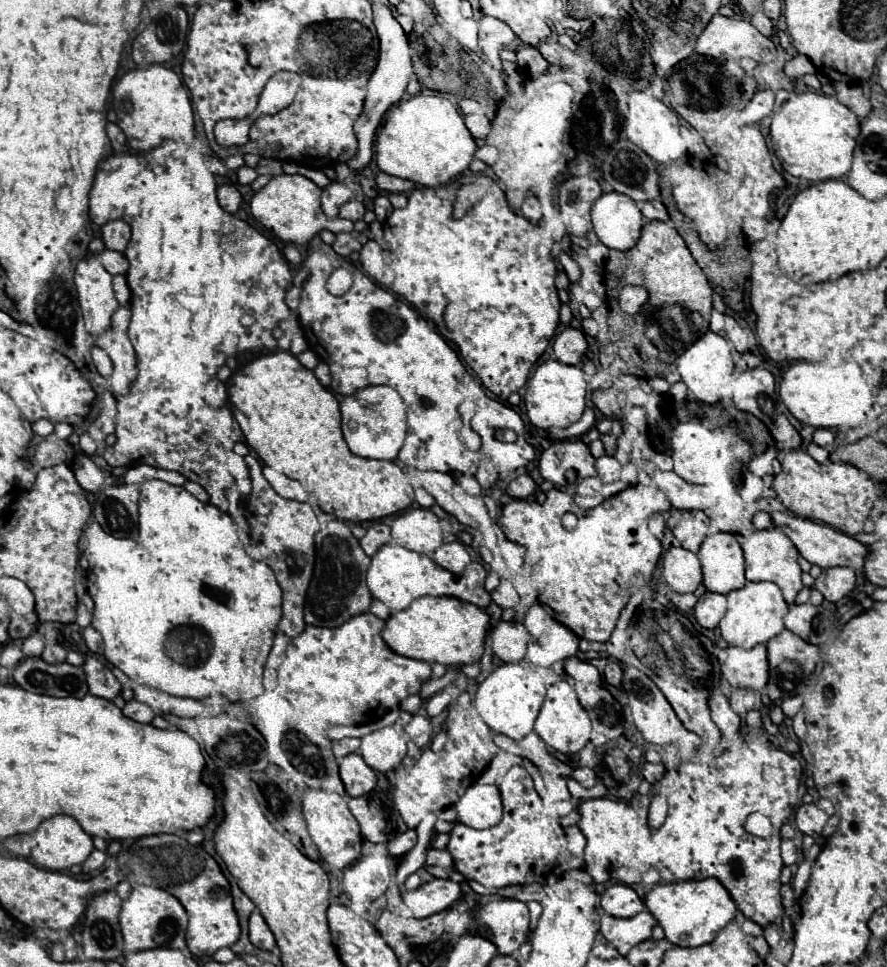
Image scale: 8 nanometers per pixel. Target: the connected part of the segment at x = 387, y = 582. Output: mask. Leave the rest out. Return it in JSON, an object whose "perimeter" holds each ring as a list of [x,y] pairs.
{"perimeter":[[[389,542],[381,546],[381,550],[377,550],[377,554],[371,558],[371,564],[367,568],[367,586],[369,586],[369,592],[375,598],[379,598],[389,610],[401,610],[419,596],[457,596],[477,608],[487,608],[491,600],[489,600],[489,594],[483,590],[485,576],[487,576],[485,566],[473,562],[463,574],[463,578],[455,582],[453,576],[441,566],[433,564],[429,556],[403,548],[395,542]]]}

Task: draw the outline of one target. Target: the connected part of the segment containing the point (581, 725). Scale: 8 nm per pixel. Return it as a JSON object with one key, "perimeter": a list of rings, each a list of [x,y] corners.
{"perimeter":[[[559,680],[559,682],[549,686],[543,708],[541,708],[541,712],[539,712],[537,720],[535,720],[535,732],[541,736],[541,740],[549,748],[555,748],[555,750],[559,750],[563,754],[581,752],[581,748],[589,742],[591,720],[589,720],[587,712],[579,706],[575,690],[565,680]]]}

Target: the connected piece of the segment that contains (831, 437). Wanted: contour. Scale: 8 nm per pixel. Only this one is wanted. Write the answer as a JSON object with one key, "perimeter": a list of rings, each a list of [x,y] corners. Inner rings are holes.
{"perimeter":[[[815,428],[813,430],[813,442],[827,448],[827,446],[833,446],[835,442],[835,432],[829,430],[829,428]]]}

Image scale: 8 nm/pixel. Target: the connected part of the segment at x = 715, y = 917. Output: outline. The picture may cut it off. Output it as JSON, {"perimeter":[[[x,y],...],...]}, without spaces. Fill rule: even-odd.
{"perimeter":[[[717,880],[659,882],[645,894],[645,906],[655,924],[661,926],[665,938],[681,948],[693,948],[711,942],[735,914],[735,902]]]}

